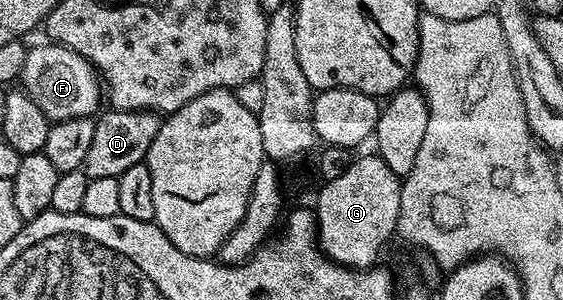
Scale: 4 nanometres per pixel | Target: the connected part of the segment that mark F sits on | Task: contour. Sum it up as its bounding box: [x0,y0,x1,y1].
[21,40,101,122]

